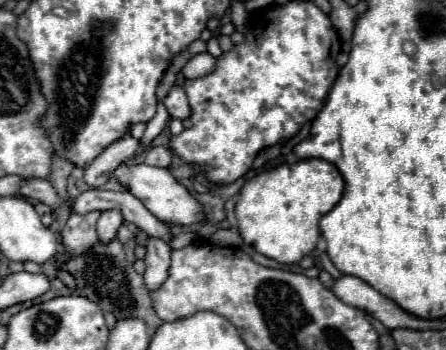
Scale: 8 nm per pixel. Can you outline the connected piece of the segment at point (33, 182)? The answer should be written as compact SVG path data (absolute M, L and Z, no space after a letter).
M27 179L21 185L21 195L25 195L27 199L41 201L41 203L49 205L51 209L57 209L63 205L63 199L57 195L57 191L53 189L53 185L47 179Z

